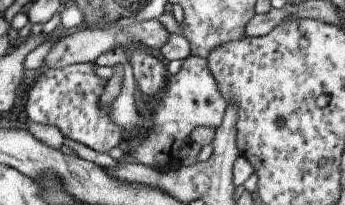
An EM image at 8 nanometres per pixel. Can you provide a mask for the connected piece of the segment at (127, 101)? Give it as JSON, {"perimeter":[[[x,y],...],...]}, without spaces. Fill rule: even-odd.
{"perimeter":[[[121,45],[113,47],[111,51],[101,53],[93,63],[97,67],[115,67],[115,65],[123,67],[121,93],[109,105],[109,113],[107,113],[109,121],[115,123],[117,127],[121,127],[121,133],[125,129],[137,129],[137,127],[141,127],[141,119],[139,119],[141,115],[137,113],[135,103],[133,103],[133,91],[137,89],[137,83],[133,79],[133,67],[131,67],[131,63],[127,59],[127,51]]]}

